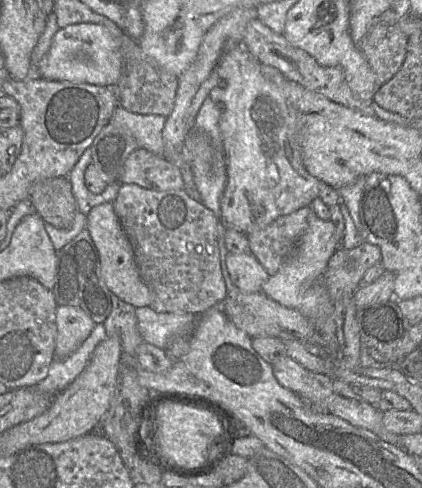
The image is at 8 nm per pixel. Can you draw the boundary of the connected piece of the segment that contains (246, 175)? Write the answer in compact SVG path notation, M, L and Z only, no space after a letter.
M239 45L232 50L225 52L222 55L218 63L217 73L217 83L211 89L208 97L214 102L220 112L219 128L225 153L227 182L220 199L219 220L221 220L225 224L225 227L235 229L244 234L249 234L251 232L265 228L267 225L272 223L280 216L291 214L300 208L309 206L311 202L316 198L322 199L322 201L327 206L339 204L341 202L341 197L338 194L338 191L318 180L317 178L309 174L308 171L305 169L302 160L301 147L298 142L297 110L285 98L277 85L264 76L264 74L262 73L262 64L259 62L259 60L256 59L243 45Z

